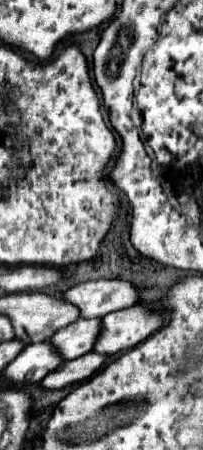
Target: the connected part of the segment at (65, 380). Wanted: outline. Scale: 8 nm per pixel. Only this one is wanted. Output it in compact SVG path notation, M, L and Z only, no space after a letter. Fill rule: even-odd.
M87 353L85 357L77 357L73 361L65 361L57 371L49 373L41 385L45 389L63 389L67 385L73 385L73 383L81 383L85 379L89 379L91 375L95 375L103 363L105 363L107 355L99 355L99 353Z

